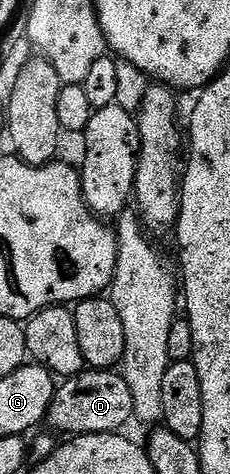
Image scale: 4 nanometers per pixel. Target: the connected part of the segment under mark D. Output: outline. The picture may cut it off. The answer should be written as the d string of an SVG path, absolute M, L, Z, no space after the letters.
M83 369L79 375L69 376L66 383L57 388L54 400L50 406L48 423L51 423L58 431L63 431L63 436L75 435L109 435L123 430L126 422L134 419L134 406L132 405L132 393L128 393L128 381L114 369Z

